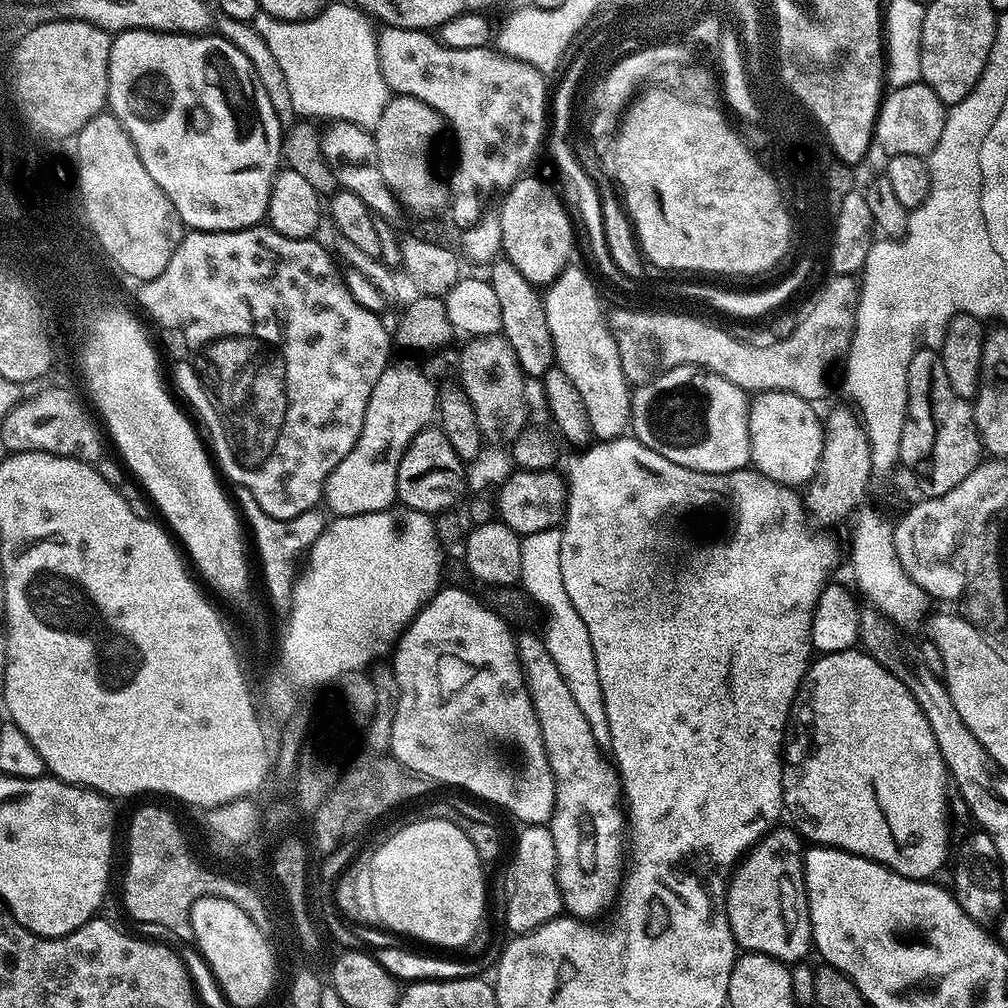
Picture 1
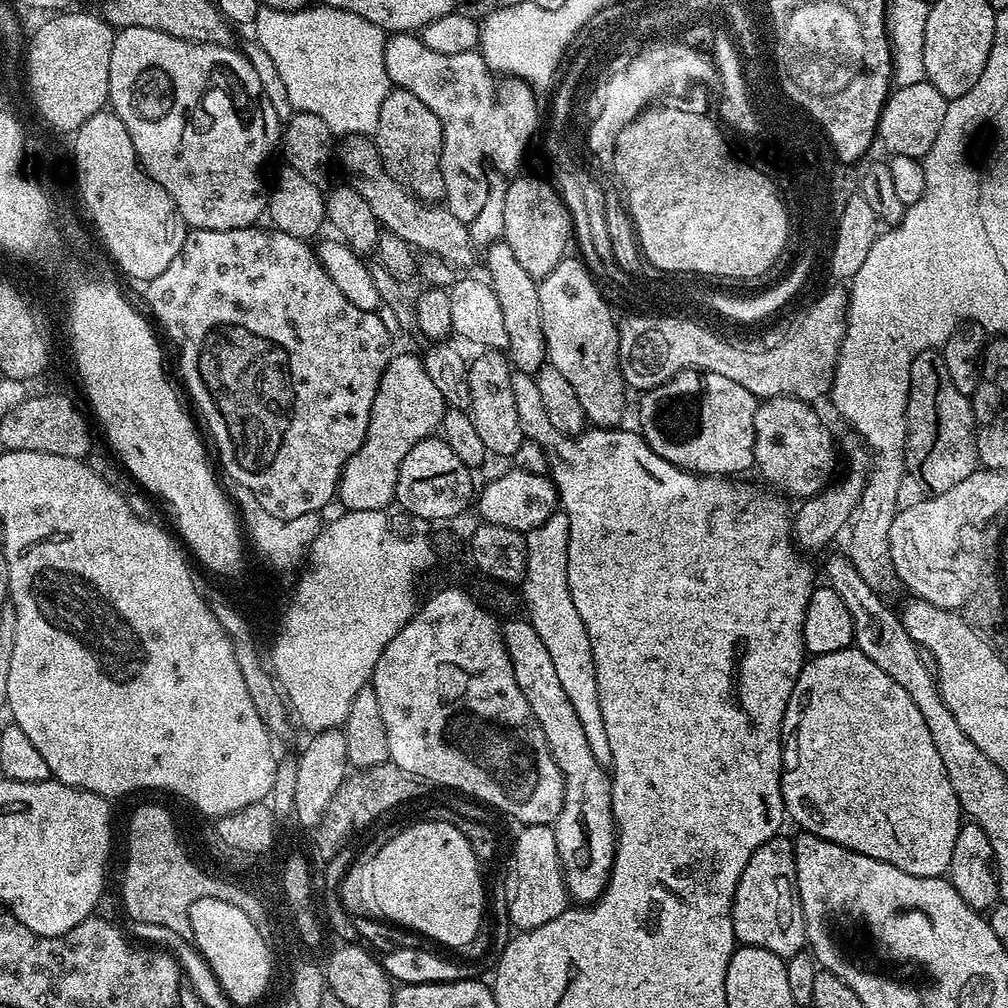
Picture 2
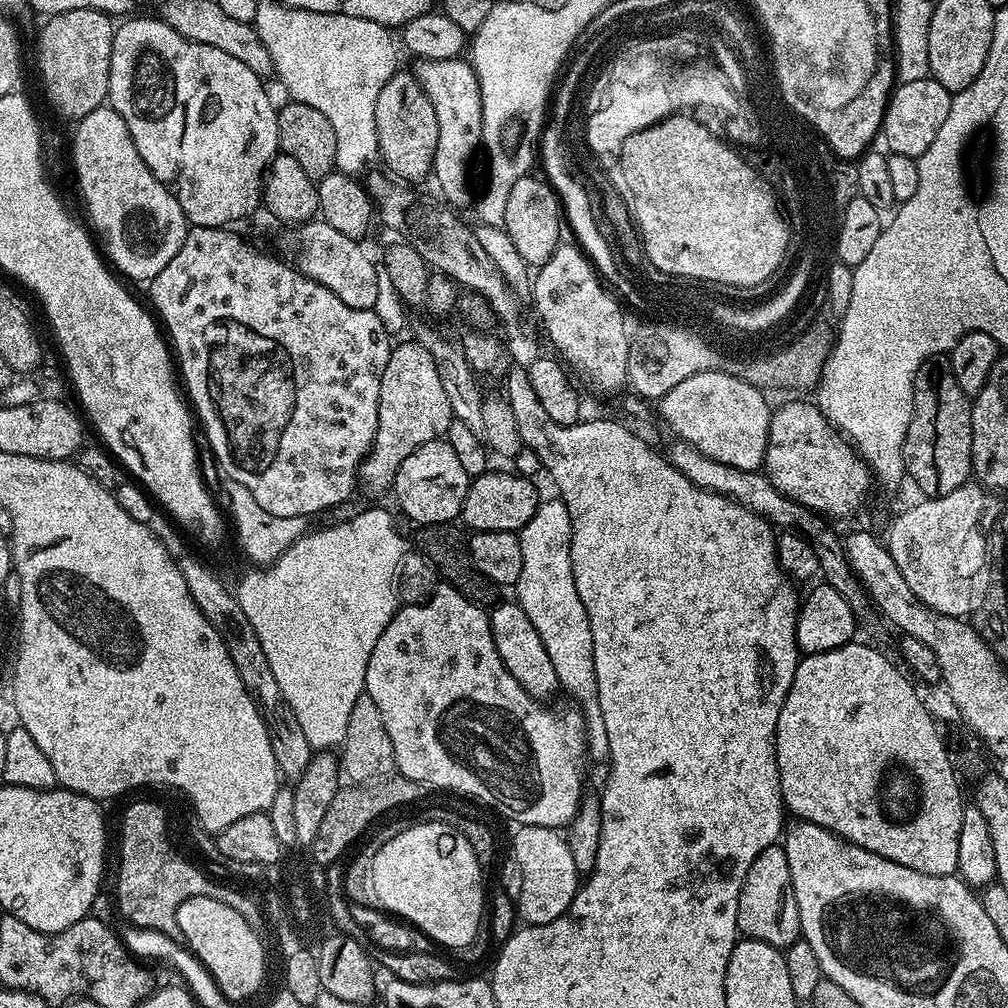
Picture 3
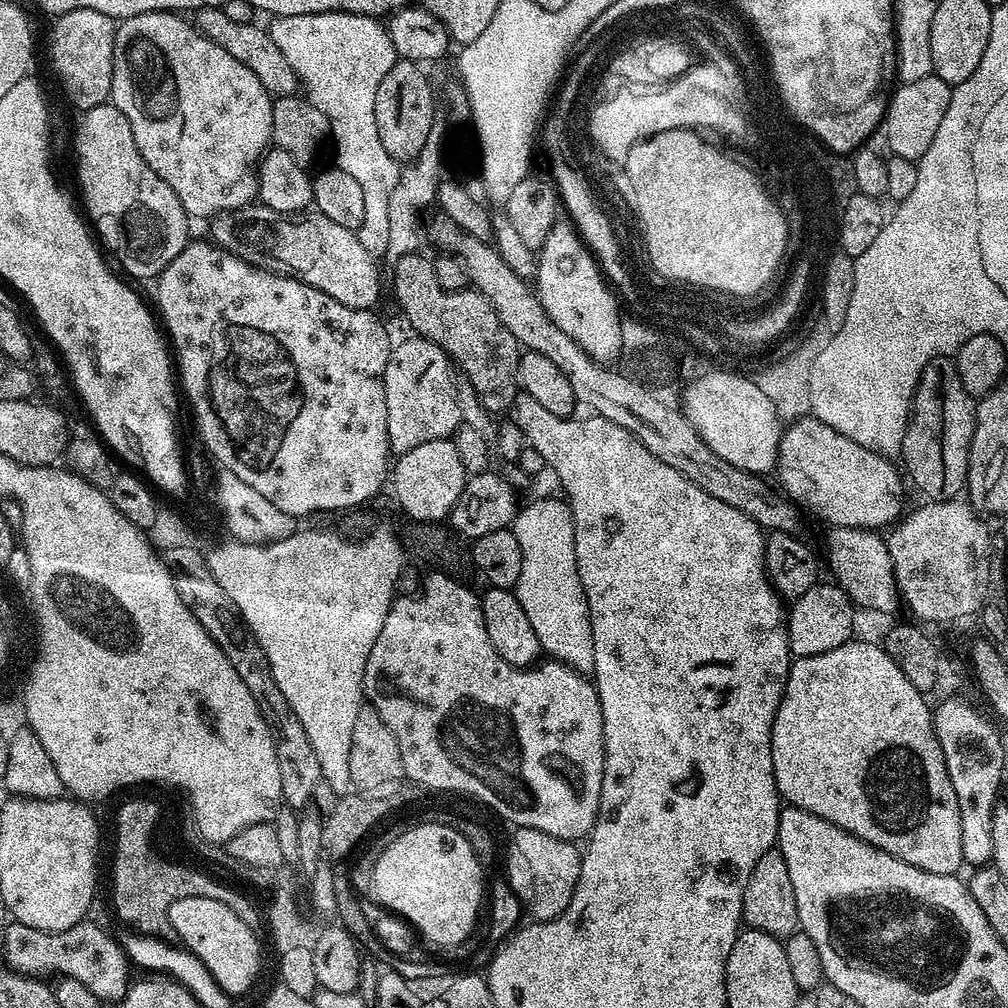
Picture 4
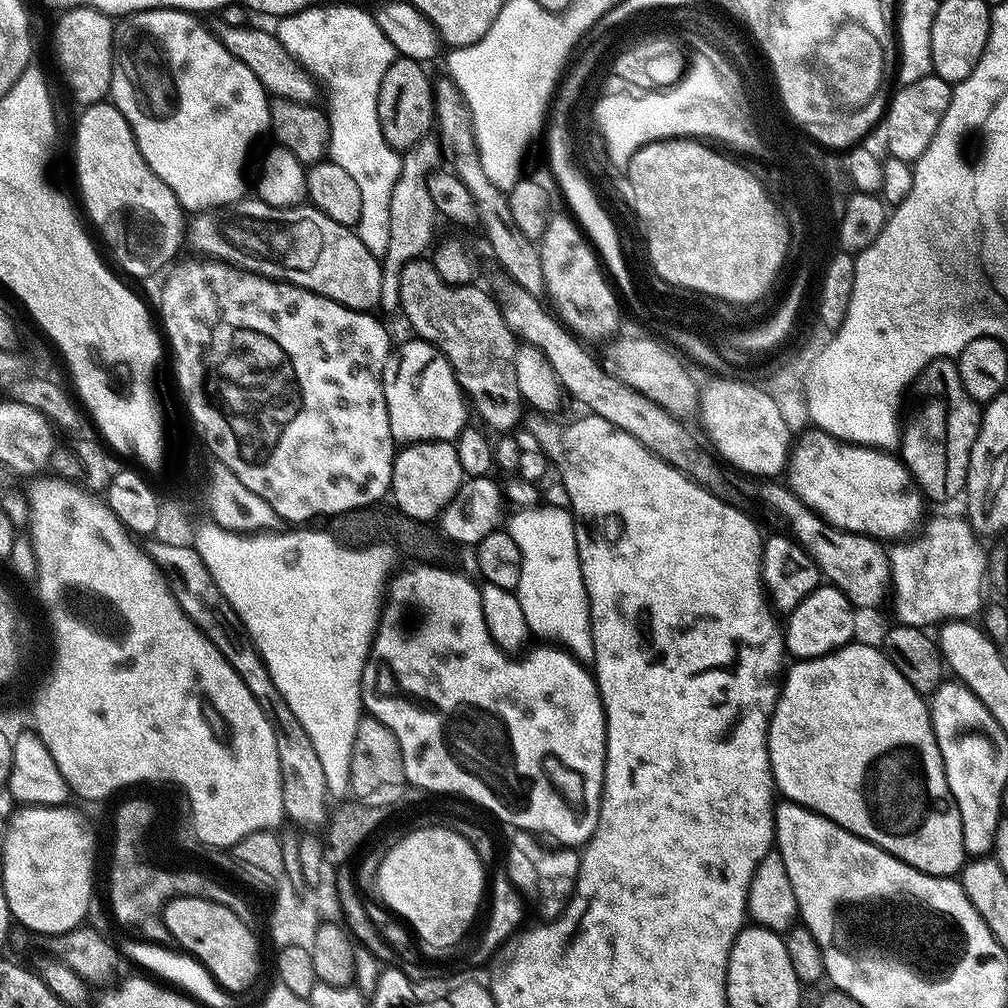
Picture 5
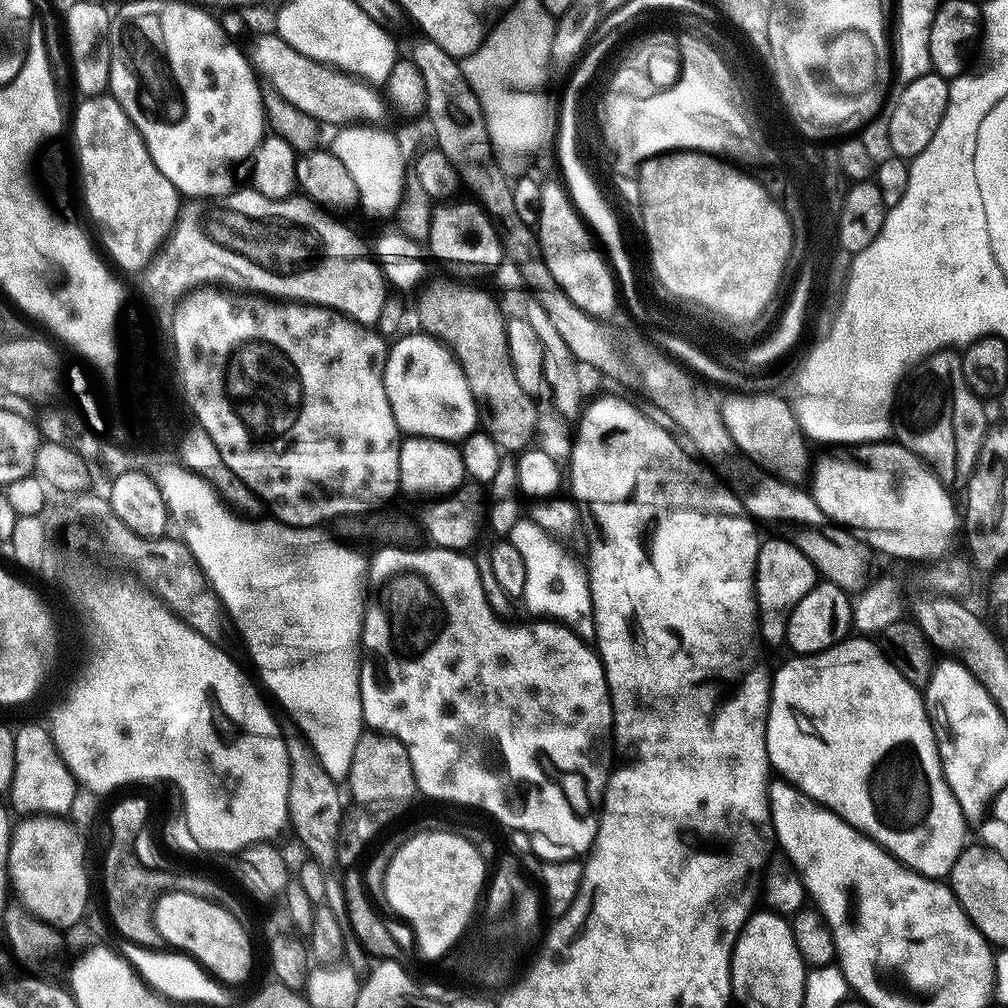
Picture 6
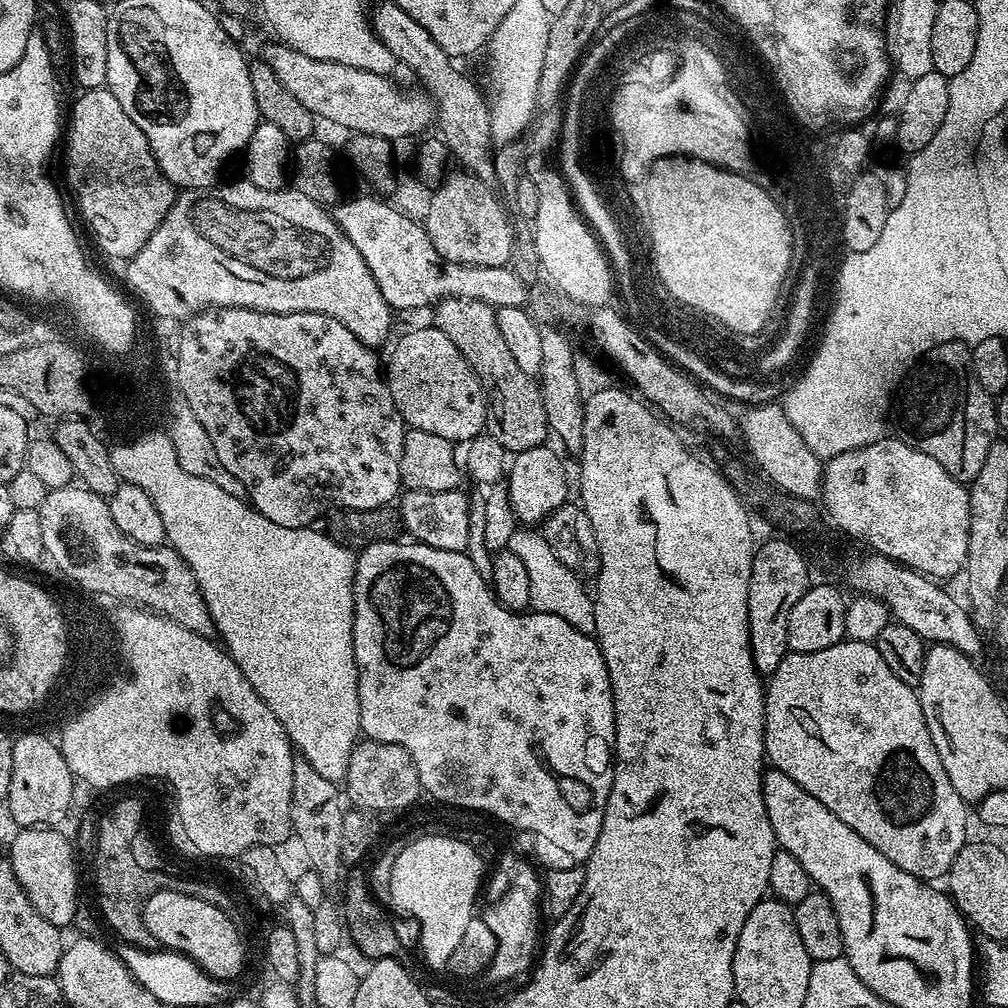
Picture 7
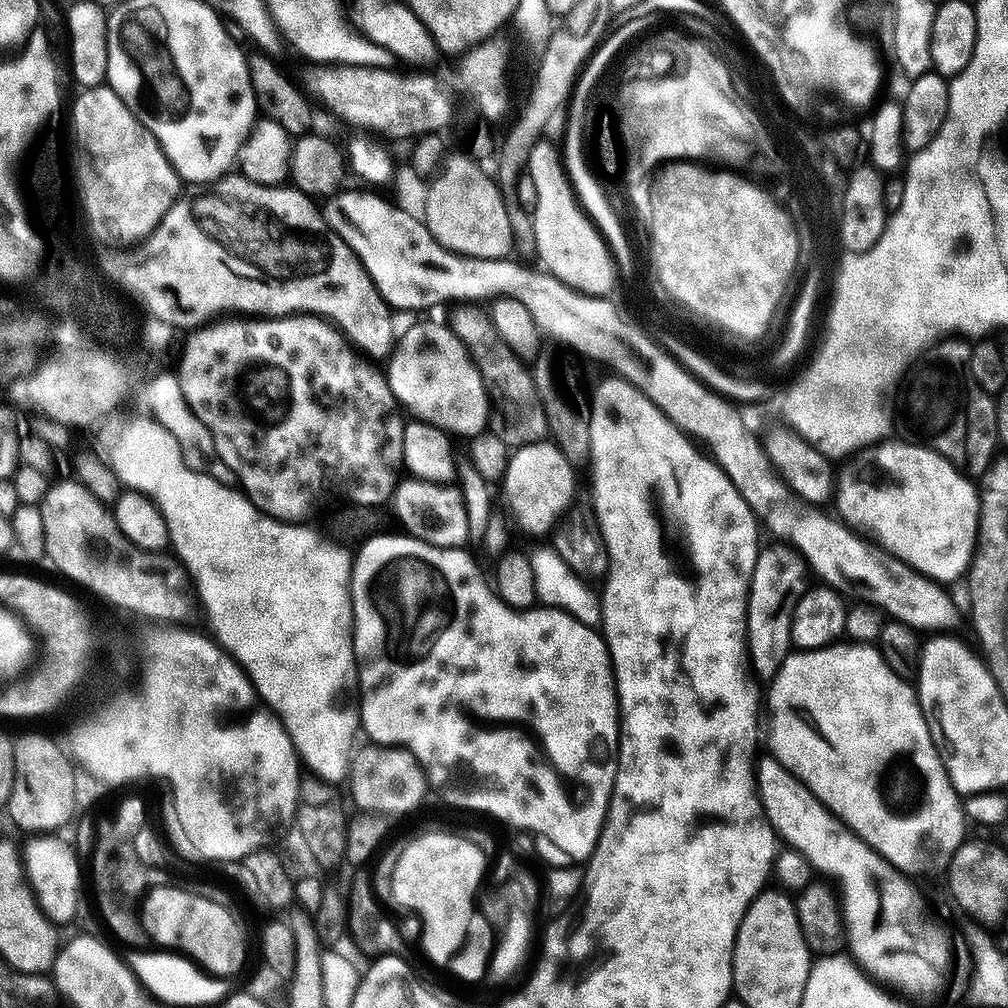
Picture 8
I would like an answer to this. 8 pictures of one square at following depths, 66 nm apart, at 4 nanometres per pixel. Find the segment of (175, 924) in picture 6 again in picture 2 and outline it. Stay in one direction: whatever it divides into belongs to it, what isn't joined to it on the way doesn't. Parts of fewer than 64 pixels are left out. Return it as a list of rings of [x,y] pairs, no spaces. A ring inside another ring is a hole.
[[[204,897],[190,906],[190,930],[191,943],[217,976],[225,995],[236,1006],[252,1006],[252,996],[256,996],[256,992],[264,988],[264,980],[268,980],[268,956],[264,956],[264,944],[260,936],[256,936],[254,925],[248,924],[230,902]]]

